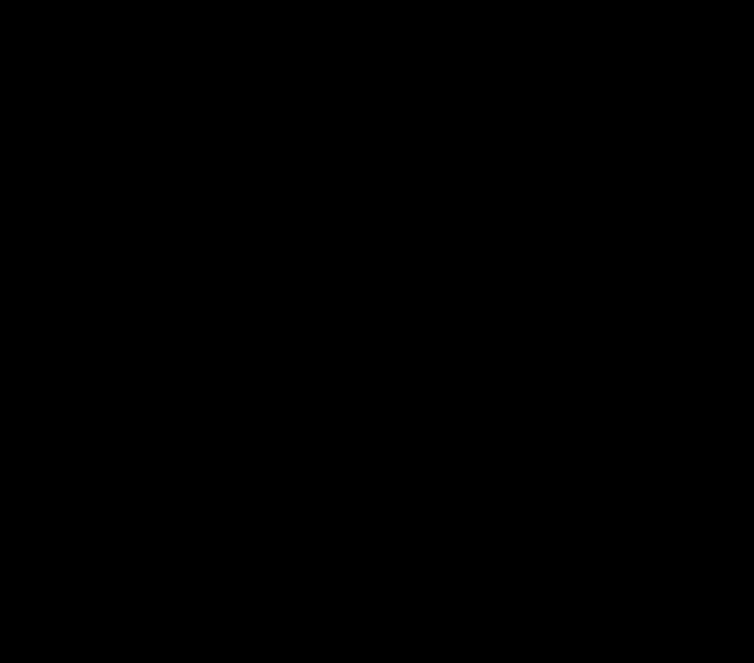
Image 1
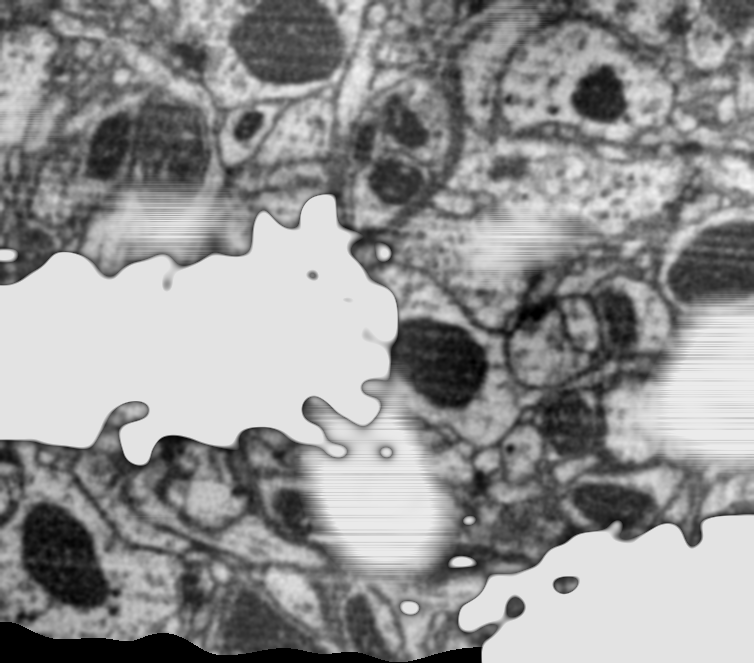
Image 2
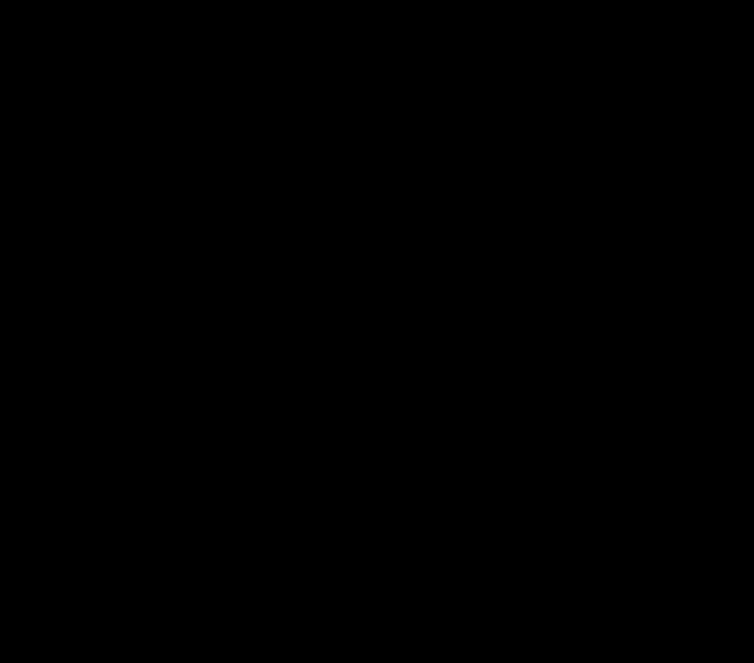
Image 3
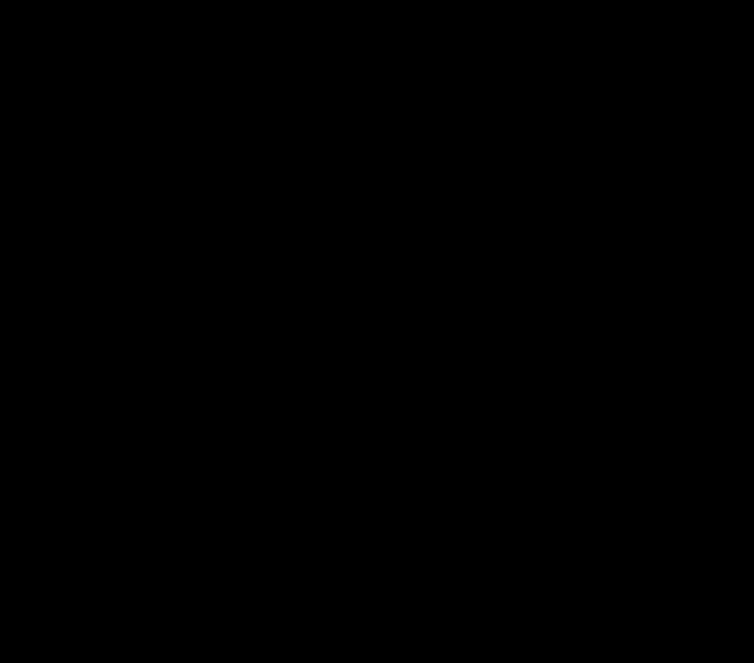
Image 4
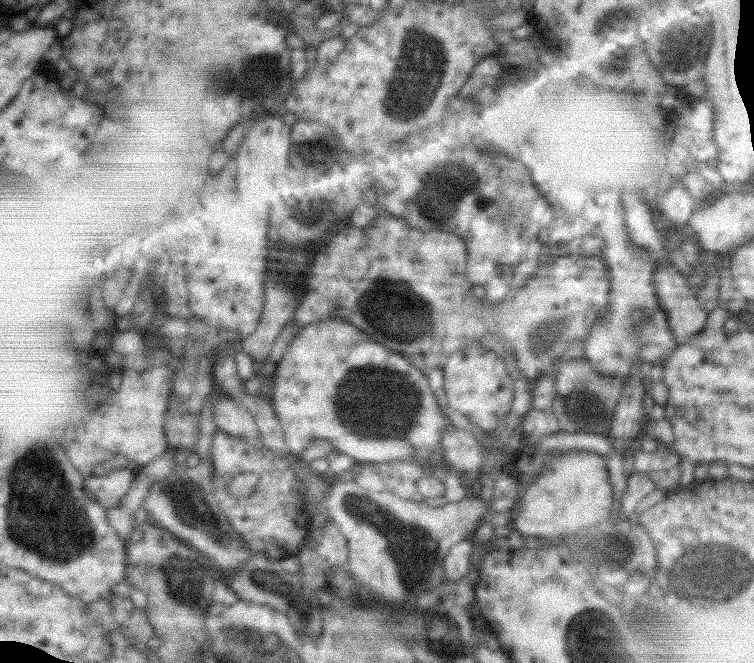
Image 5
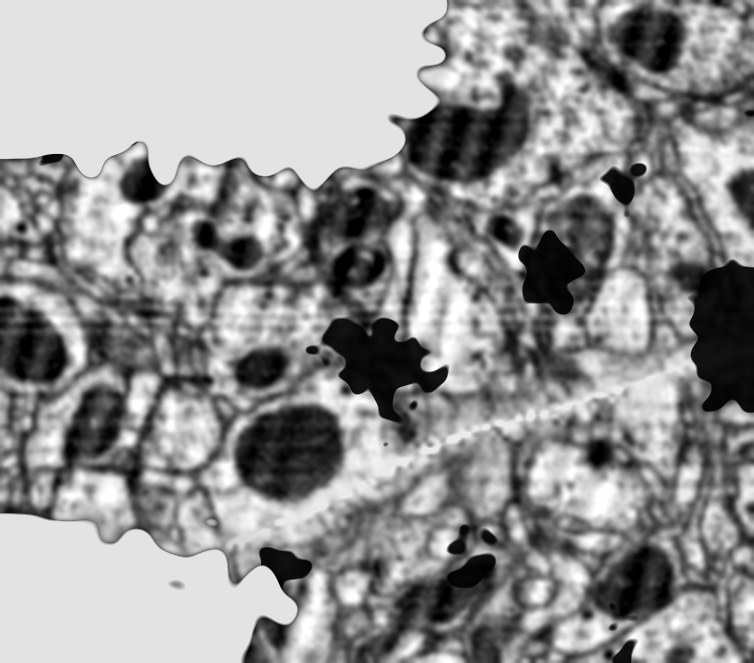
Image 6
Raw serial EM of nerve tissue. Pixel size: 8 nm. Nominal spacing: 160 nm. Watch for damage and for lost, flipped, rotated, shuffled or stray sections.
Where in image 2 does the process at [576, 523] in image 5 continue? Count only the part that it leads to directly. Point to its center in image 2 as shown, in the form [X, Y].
[634, 413]

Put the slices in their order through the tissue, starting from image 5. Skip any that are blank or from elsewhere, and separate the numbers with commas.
5, 6, 2

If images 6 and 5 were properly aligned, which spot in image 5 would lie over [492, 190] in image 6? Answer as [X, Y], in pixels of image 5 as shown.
[209, 129]

